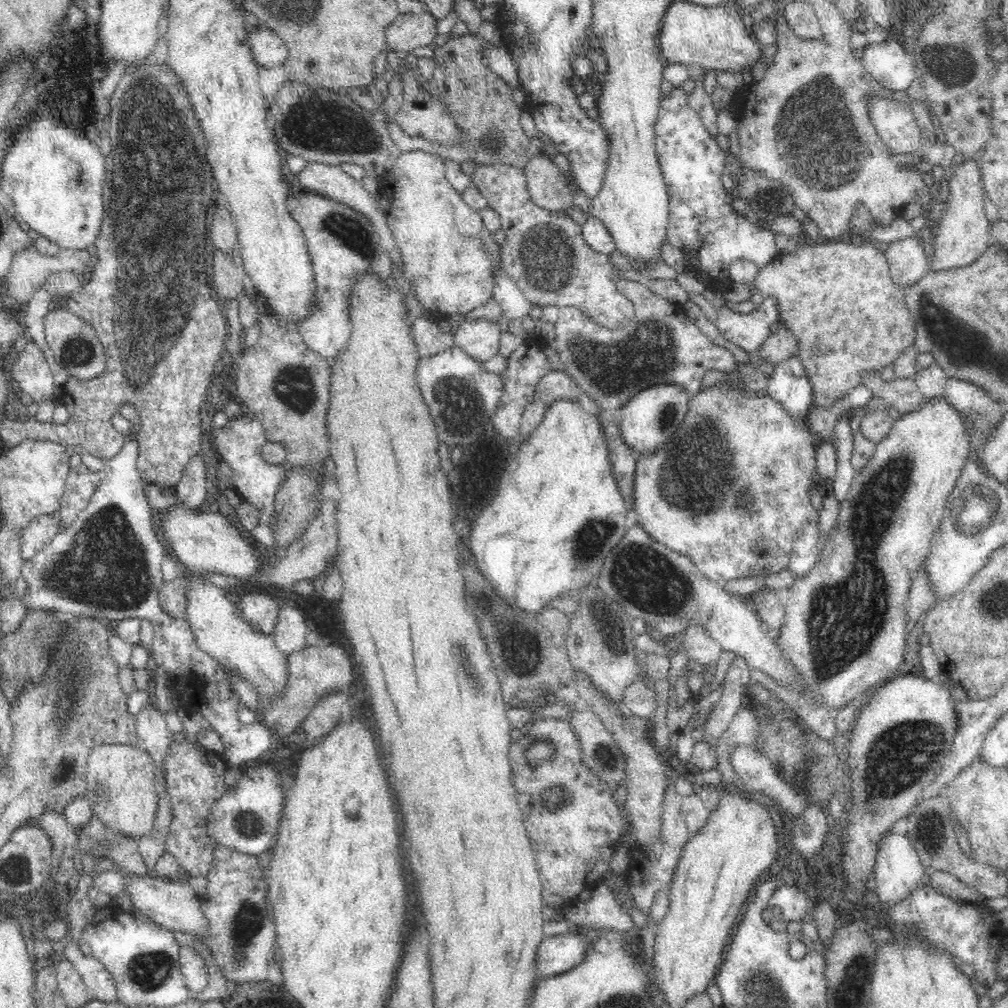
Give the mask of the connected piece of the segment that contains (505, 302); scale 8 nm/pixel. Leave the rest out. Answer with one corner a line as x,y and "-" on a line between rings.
502,268
494,274
494,295
492,298
496,301
509,319
520,318
528,315
531,302
523,295
521,289
517,286

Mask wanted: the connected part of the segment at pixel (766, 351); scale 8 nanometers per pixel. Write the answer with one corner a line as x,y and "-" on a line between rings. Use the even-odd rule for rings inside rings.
775,326
773,332
760,345
757,359
763,359
774,367
797,354
798,339
785,326

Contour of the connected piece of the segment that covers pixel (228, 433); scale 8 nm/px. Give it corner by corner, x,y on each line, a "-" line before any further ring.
250,414
229,419
224,427
214,428
213,446
220,453
220,460
227,462
232,469
231,481
233,489
242,500
246,500
259,510
262,524
268,526
278,522
279,514
274,512
274,501
278,487
282,484
287,467
284,465
268,465
262,457
262,448
268,442
262,423

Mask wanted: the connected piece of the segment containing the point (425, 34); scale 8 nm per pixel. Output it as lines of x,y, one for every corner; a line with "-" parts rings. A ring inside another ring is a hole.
399,13
386,27
385,44
390,51
402,52
409,57
414,48
430,46
437,35
437,20
432,13

